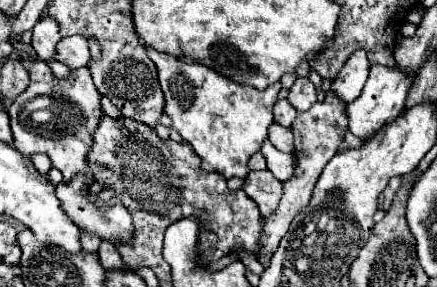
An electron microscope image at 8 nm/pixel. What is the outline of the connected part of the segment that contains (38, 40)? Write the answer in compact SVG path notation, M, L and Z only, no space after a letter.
M50 16L40 18L40 22L36 22L36 26L32 28L32 48L42 60L54 58L54 46L60 42L60 38L62 36L58 32L58 24Z

